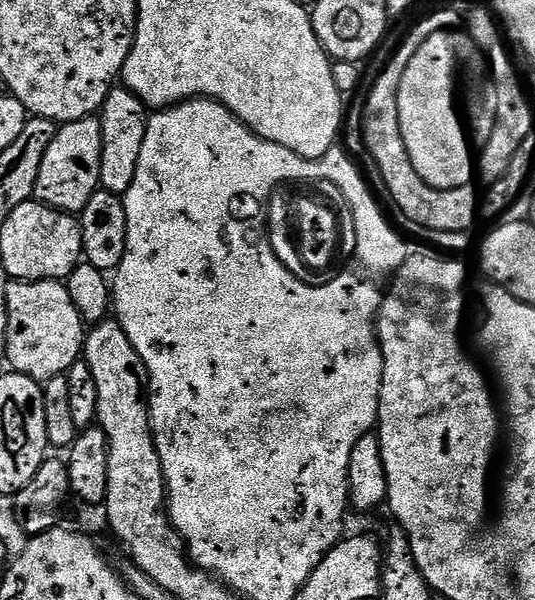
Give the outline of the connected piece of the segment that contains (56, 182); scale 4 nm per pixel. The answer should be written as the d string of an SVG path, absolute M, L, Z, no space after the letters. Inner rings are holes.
M98 116L63 122L55 129L52 144L44 152L40 176L36 176L34 198L64 214L81 215L84 204L100 189L102 155L102 119Z

